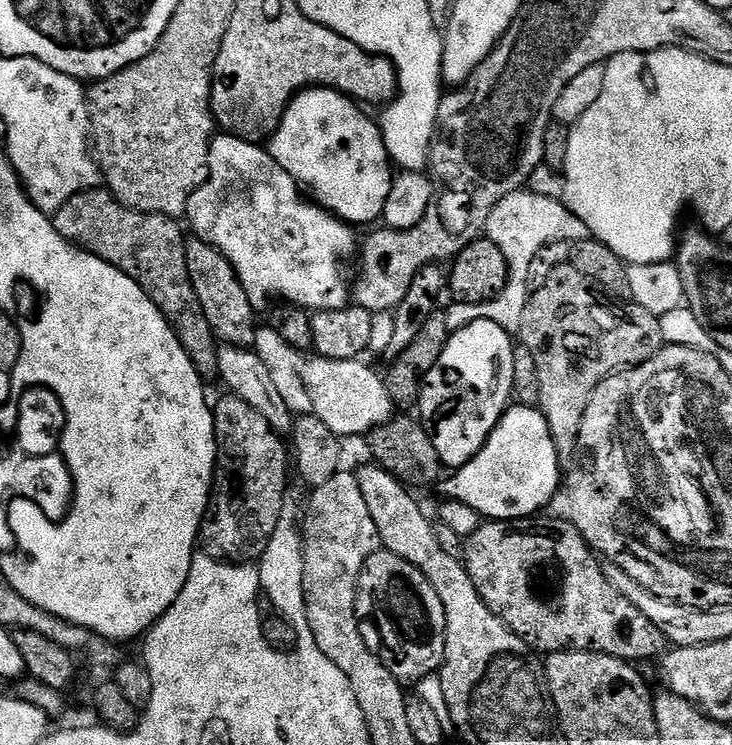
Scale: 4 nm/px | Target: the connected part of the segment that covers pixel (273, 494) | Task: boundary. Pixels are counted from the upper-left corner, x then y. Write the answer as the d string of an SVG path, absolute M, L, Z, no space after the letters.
M224 394L220 401L215 401L214 411L212 414L214 422L214 430L216 431L216 469L212 475L212 494L208 498L208 509L204 515L204 520L200 524L200 535L198 537L199 547L202 549L203 555L214 558L215 560L225 560L228 564L246 564L249 562L259 561L261 554L266 550L266 542L270 542L270 534L274 534L274 526L278 526L278 518L282 514L286 503L284 491L288 488L288 472L290 476L290 452L284 444L281 435L273 431L272 427L262 414L258 414L256 410L246 402L242 402L242 398L231 394Z

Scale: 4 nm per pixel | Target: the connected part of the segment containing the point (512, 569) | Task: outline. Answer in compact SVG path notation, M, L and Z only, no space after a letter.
M489 519L481 523L480 528L467 537L462 559L464 568L488 609L499 616L515 636L522 638L529 648L537 653L544 652L543 654L601 652L619 660L637 662L636 660L648 660L651 656L659 657L665 651L666 641L662 630L658 630L658 626L654 626L650 618L638 610L638 606L630 603L608 581L597 553L588 547L570 519L530 523L534 522Z

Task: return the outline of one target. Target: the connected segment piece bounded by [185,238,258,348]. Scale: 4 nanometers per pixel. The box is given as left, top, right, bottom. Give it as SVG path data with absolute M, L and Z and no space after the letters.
M195 238L189 239L185 243L185 248L186 270L191 285L194 286L198 302L201 303L203 313L206 315L206 322L209 323L217 343L231 348L253 347L258 331L256 309L237 278L236 271L230 266L229 260L216 248Z

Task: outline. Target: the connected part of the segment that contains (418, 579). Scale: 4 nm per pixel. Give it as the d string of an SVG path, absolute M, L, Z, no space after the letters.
M387 550L366 558L356 587L356 615L364 622L372 620L384 643L384 665L400 684L416 686L427 676L439 673L446 654L446 610L442 610L434 586L406 558Z

